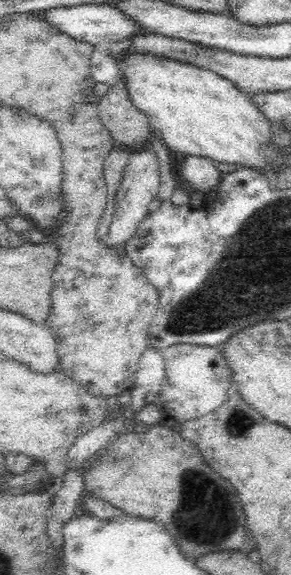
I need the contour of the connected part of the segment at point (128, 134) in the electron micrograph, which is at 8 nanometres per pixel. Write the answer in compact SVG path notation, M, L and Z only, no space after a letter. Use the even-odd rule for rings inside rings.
M124 77L116 80L100 97L97 114L110 132L111 140L119 147L132 147L147 141L153 128L148 116L134 107Z

